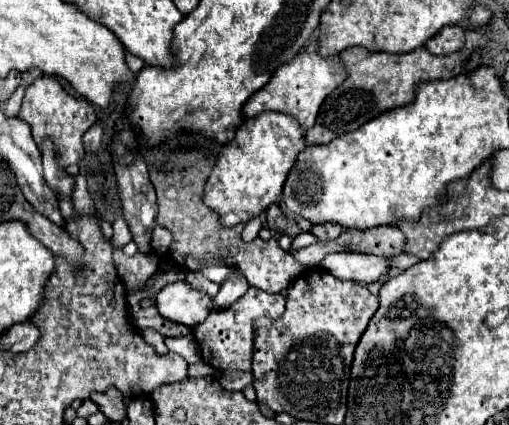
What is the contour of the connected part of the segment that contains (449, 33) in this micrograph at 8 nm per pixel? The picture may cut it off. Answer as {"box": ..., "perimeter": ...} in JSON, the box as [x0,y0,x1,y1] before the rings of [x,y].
{"box":[425,26,465,54],"perimeter":[[[445,26],[441,28],[431,40],[427,40],[425,48],[431,54],[453,54],[465,42],[465,32],[459,26]]]}

